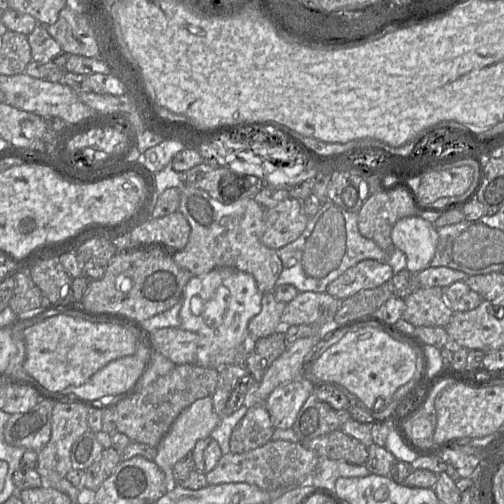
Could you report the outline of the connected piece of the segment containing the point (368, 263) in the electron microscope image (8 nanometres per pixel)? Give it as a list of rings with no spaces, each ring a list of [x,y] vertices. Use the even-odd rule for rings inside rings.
[[[373,259],[362,260],[348,268],[332,281],[326,293],[332,297],[344,300],[360,291],[376,288],[393,277],[393,269],[387,261]]]

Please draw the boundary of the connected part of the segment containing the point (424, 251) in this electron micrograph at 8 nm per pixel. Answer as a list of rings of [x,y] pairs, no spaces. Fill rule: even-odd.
[[[420,215],[405,217],[395,223],[391,240],[406,256],[406,269],[419,273],[431,265],[438,245],[437,228]]]

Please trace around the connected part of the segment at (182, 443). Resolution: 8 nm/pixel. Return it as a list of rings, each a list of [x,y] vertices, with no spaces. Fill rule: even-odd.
[[[211,396],[196,400],[179,414],[156,447],[154,459],[169,486],[177,484],[173,476],[176,462],[191,453],[197,441],[210,436],[220,421],[221,418],[213,409]]]

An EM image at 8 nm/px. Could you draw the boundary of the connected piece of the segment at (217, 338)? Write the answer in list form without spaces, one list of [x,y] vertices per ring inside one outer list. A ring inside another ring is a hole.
[[[218,267],[191,277],[183,290],[180,327],[199,336],[196,365],[215,368],[215,355],[249,340],[248,324],[260,313],[262,296],[254,277],[235,268]]]

